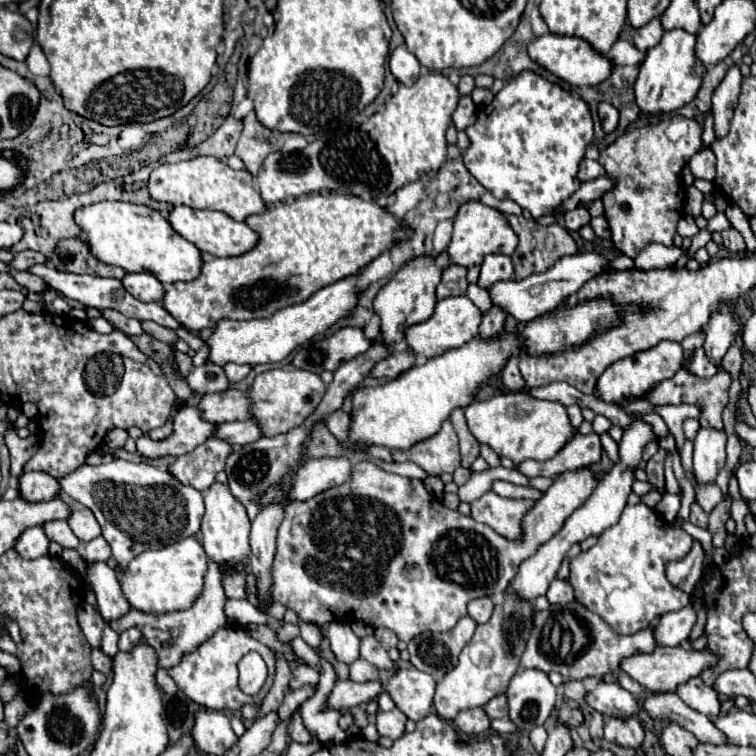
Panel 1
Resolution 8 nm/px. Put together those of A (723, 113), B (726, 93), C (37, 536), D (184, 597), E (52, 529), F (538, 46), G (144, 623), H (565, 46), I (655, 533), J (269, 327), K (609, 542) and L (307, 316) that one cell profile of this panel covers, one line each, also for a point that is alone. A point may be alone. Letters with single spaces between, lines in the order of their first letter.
A B
C
D
E
F H
G
I K
J L

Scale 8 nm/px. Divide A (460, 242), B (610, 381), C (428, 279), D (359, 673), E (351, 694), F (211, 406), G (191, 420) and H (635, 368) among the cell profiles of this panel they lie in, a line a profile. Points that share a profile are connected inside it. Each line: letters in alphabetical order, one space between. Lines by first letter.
A
B H
C
D
E
F
G

